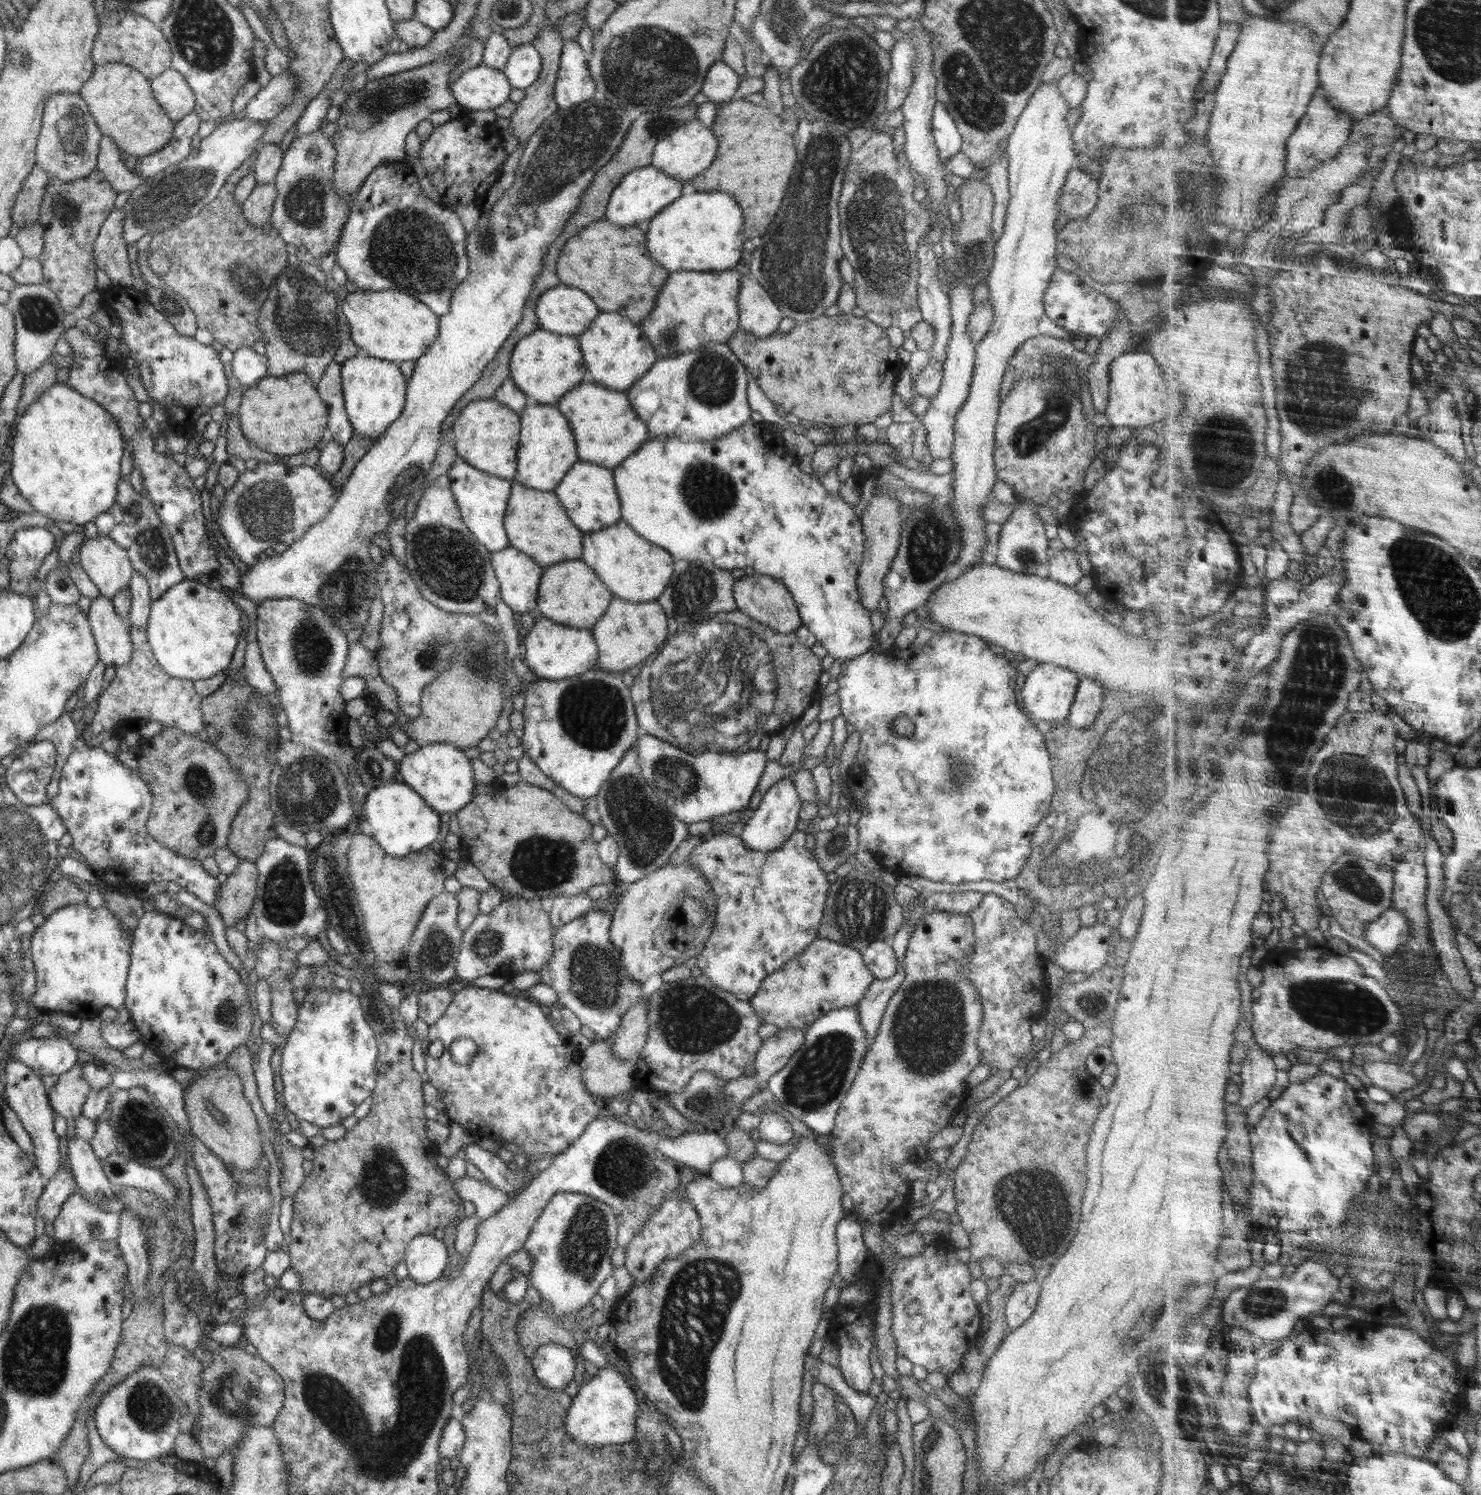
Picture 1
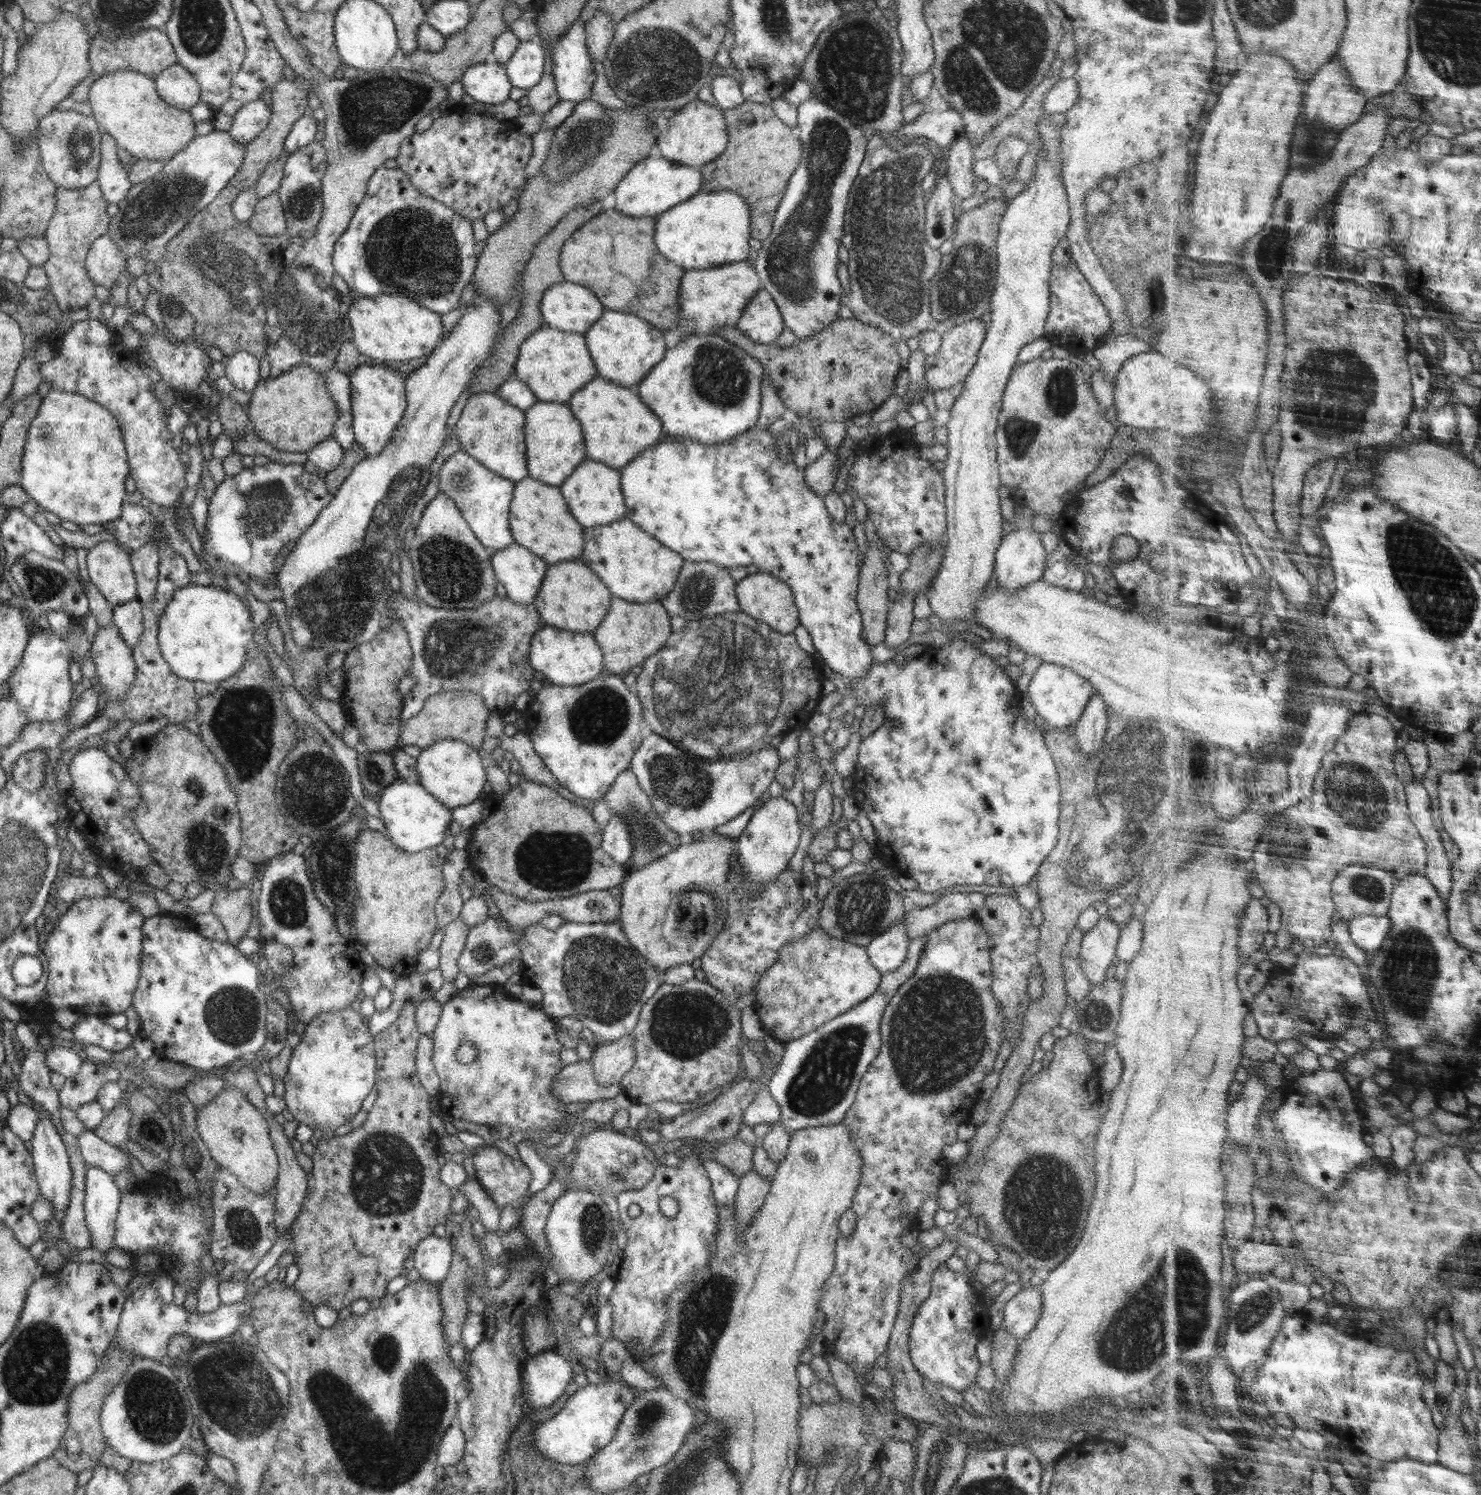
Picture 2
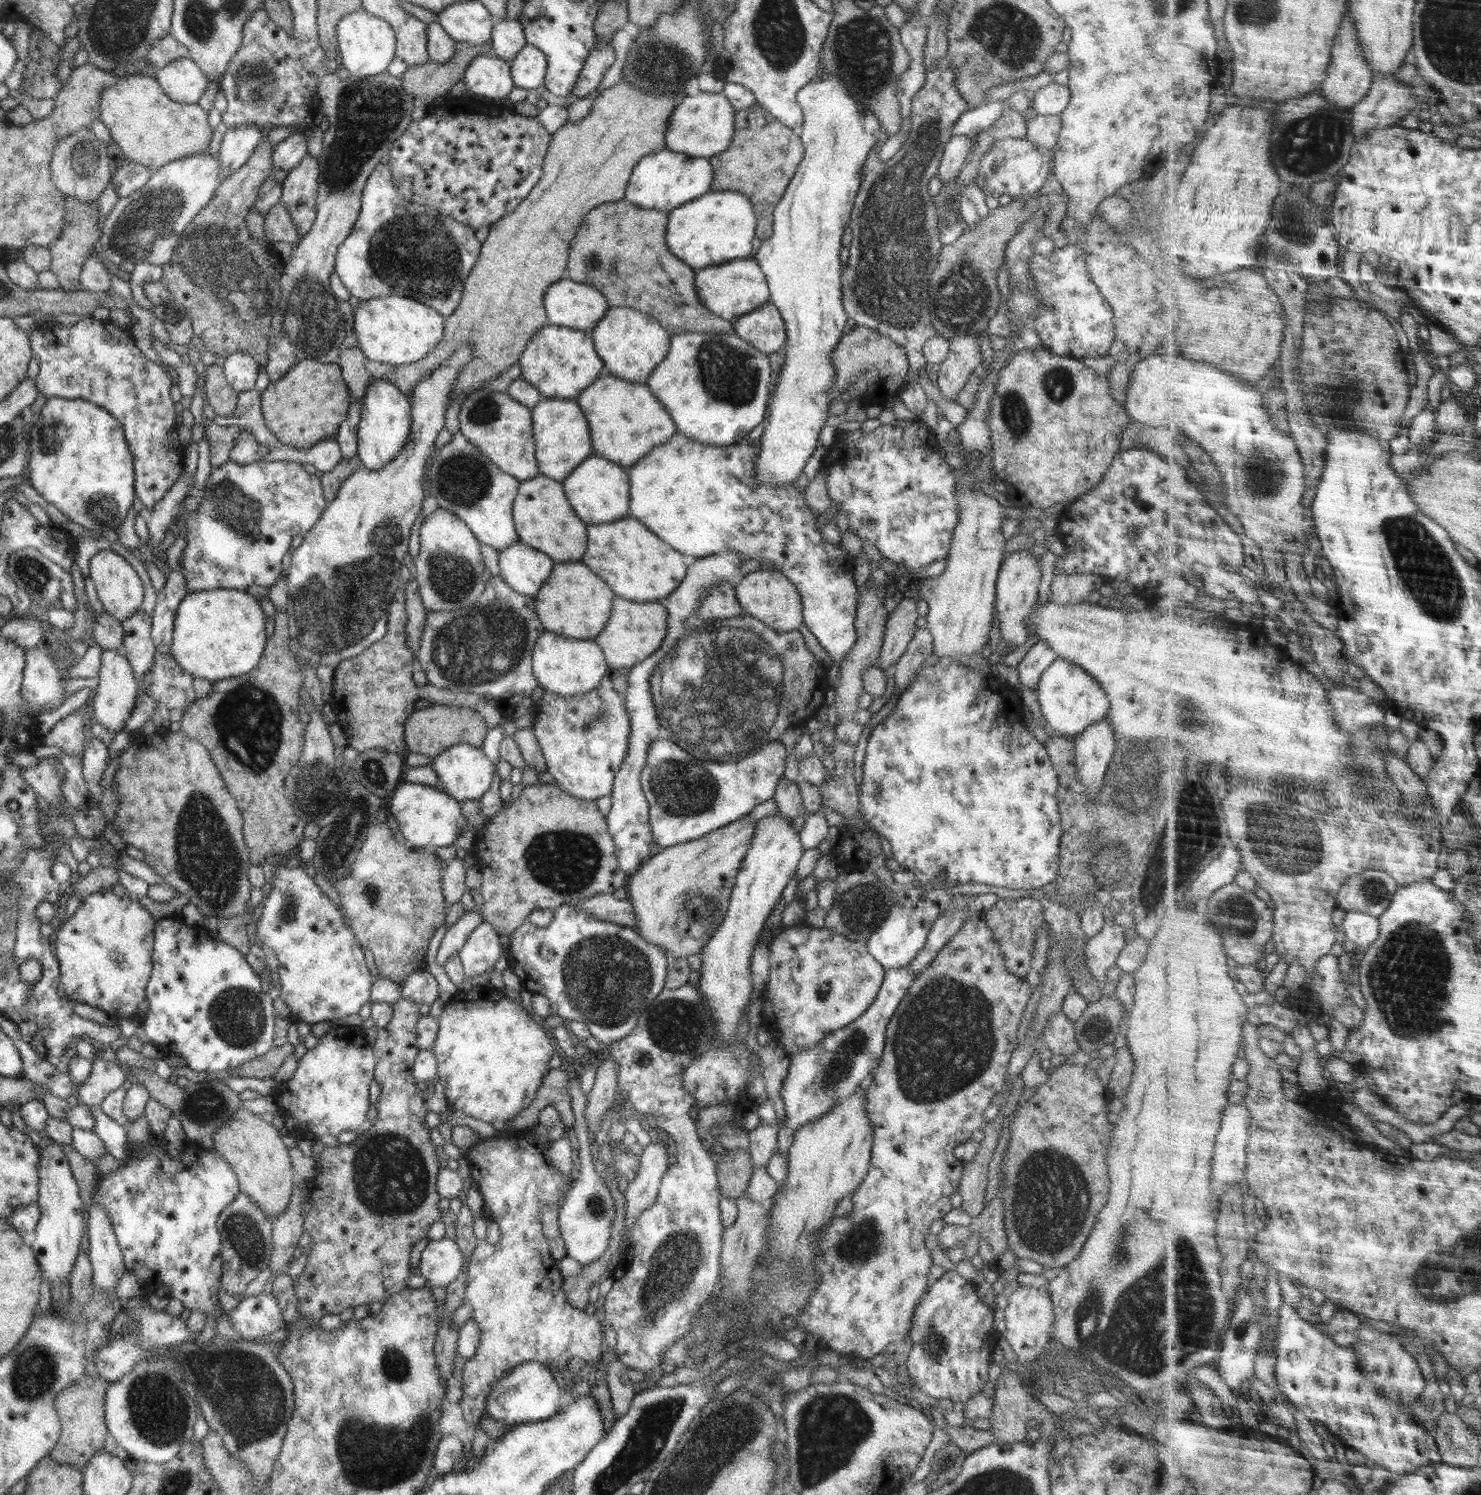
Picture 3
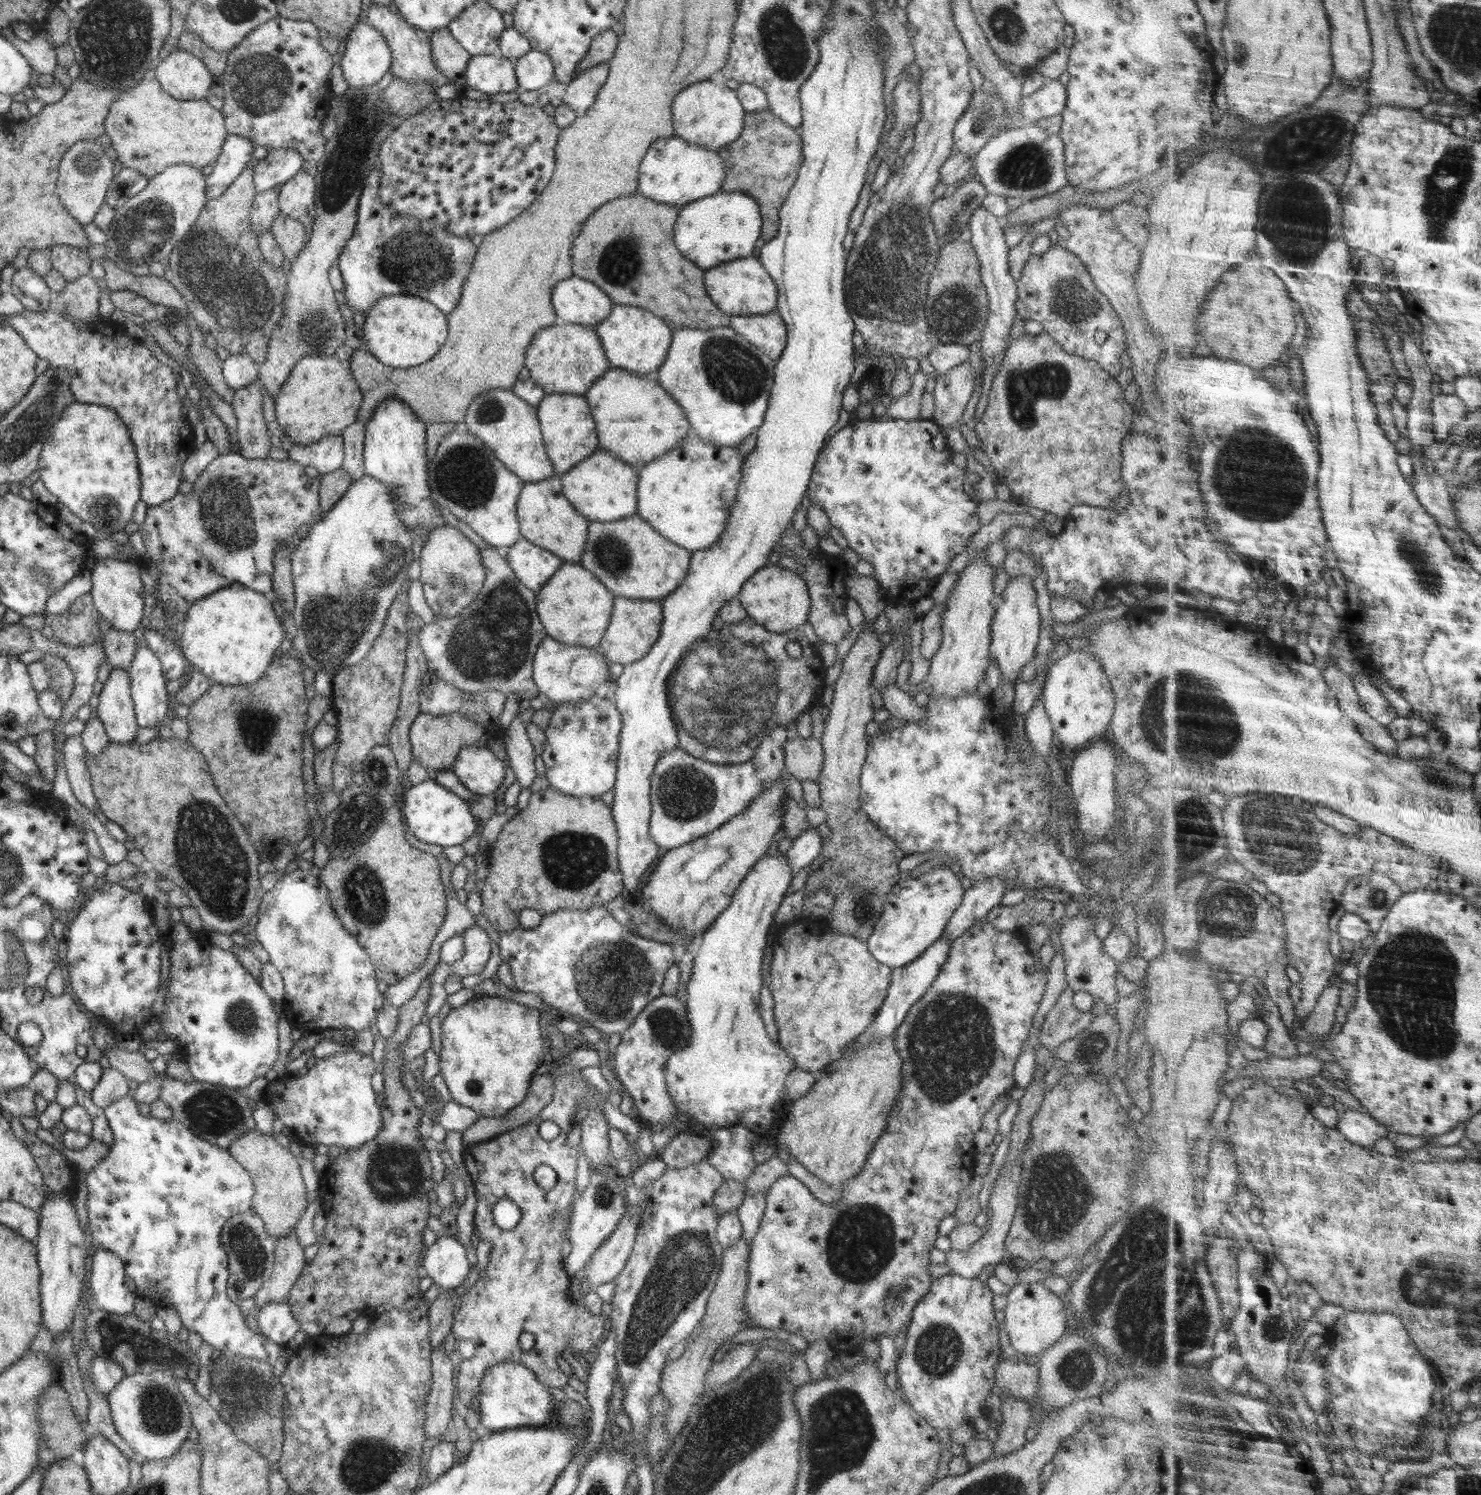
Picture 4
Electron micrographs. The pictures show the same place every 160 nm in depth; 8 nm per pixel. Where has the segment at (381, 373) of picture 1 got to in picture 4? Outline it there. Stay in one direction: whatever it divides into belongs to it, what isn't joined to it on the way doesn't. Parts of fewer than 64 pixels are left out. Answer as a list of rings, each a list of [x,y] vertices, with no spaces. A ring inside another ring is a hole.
[[[395,398],[381,401],[365,424],[365,474],[383,482],[391,490],[397,502],[397,515],[412,535],[415,535],[412,532],[415,526],[422,525],[426,534],[431,535],[431,530],[446,524],[436,508],[436,500],[427,482],[426,427],[427,424],[404,402]]]

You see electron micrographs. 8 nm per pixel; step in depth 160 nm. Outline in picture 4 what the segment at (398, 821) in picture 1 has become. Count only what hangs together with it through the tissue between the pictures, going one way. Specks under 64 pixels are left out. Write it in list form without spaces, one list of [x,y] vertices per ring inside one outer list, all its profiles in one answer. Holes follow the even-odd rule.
[[[431,779],[408,788],[401,795],[403,816],[408,831],[418,840],[438,846],[458,846],[468,838],[477,838],[478,825],[472,817],[469,803]]]

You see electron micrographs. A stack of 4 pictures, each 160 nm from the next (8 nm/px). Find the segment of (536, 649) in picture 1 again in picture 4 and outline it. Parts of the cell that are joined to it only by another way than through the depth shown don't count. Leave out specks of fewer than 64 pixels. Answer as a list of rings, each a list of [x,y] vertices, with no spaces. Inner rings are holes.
[[[546,635],[533,658],[533,681],[540,695],[554,703],[578,702],[594,695],[600,684],[609,682],[608,666],[608,660],[595,648],[565,645]]]

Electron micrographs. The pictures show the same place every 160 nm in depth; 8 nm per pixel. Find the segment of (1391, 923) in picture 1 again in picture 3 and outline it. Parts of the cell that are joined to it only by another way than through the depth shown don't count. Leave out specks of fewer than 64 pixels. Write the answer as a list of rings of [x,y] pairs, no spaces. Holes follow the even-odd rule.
[[[1349,911],[1343,921],[1346,938],[1366,952],[1381,937],[1380,917],[1362,911]]]

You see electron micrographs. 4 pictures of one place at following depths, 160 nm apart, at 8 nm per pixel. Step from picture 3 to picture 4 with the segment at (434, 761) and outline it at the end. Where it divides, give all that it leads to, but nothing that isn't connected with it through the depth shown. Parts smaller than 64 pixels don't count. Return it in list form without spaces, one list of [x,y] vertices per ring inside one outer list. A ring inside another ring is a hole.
[[[464,747],[451,768],[460,782],[477,796],[495,793],[500,788],[507,771],[488,747]]]

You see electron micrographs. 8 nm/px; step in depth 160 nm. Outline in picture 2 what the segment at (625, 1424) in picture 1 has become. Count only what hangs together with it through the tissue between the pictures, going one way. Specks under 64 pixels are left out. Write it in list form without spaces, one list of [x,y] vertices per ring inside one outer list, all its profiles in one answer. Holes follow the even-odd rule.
[[[610,1380],[578,1387],[577,1391],[567,1398],[560,1412],[535,1427],[533,1447],[549,1461],[559,1462],[561,1465],[577,1465],[588,1461],[613,1441],[620,1419],[636,1394],[638,1391],[634,1392],[631,1386]]]

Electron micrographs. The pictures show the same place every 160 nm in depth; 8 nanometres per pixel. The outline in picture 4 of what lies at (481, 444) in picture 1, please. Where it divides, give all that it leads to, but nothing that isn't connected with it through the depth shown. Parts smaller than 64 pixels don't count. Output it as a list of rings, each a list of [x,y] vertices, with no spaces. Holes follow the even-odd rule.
[[[494,389],[478,394],[469,405],[462,428],[491,448],[498,460],[525,483],[555,476],[552,461],[546,454],[537,408],[518,398],[511,389]]]

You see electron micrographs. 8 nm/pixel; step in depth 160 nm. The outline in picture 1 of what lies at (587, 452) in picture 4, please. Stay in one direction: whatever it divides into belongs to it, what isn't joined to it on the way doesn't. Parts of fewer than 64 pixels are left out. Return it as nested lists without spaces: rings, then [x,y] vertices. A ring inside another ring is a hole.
[[[532,401],[522,410],[519,417],[520,438],[517,448],[517,471],[513,481],[528,488],[546,492],[553,491],[571,466],[579,460],[570,423],[558,408]]]

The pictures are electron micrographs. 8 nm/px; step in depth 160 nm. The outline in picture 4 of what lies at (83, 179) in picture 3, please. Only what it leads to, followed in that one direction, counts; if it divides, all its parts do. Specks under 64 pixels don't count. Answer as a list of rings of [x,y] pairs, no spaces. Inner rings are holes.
[[[95,139],[75,142],[58,166],[56,193],[64,208],[84,227],[94,220],[100,205],[104,204],[110,183],[116,175],[118,165],[104,152],[103,146]]]

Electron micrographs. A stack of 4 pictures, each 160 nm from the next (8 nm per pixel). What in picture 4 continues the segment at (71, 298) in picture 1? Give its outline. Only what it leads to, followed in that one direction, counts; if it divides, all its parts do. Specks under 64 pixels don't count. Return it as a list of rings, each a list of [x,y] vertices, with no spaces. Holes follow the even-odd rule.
[[[54,245],[48,248],[47,255],[53,269],[60,272],[68,284],[91,272],[92,259],[85,249],[68,245]]]

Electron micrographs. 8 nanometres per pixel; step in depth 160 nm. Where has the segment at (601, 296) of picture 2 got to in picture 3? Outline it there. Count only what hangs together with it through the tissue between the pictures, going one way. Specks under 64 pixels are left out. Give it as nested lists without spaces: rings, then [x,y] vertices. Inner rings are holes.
[[[625,198],[593,208],[585,216],[577,233],[570,241],[567,262],[569,279],[596,288],[604,296],[609,307],[627,307],[650,315],[661,324],[670,336],[689,331],[734,333],[731,321],[712,314],[700,303],[698,293],[696,293],[696,270],[676,258],[668,248],[665,239],[668,215],[667,211],[640,208]],[[854,326],[840,338],[840,346],[831,353],[835,368],[833,389],[827,394],[830,401],[849,403],[860,399],[864,407],[885,405],[900,393],[905,386],[910,367],[905,350],[890,338],[876,333],[864,326]]]

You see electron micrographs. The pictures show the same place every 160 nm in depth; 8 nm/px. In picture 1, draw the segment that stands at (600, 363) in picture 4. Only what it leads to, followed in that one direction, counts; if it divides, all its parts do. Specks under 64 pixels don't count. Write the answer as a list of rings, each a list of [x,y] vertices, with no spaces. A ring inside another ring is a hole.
[[[538,329],[516,342],[511,352],[509,370],[514,384],[530,401],[557,406],[558,400],[584,378],[584,364],[578,338],[558,336],[548,330]]]

